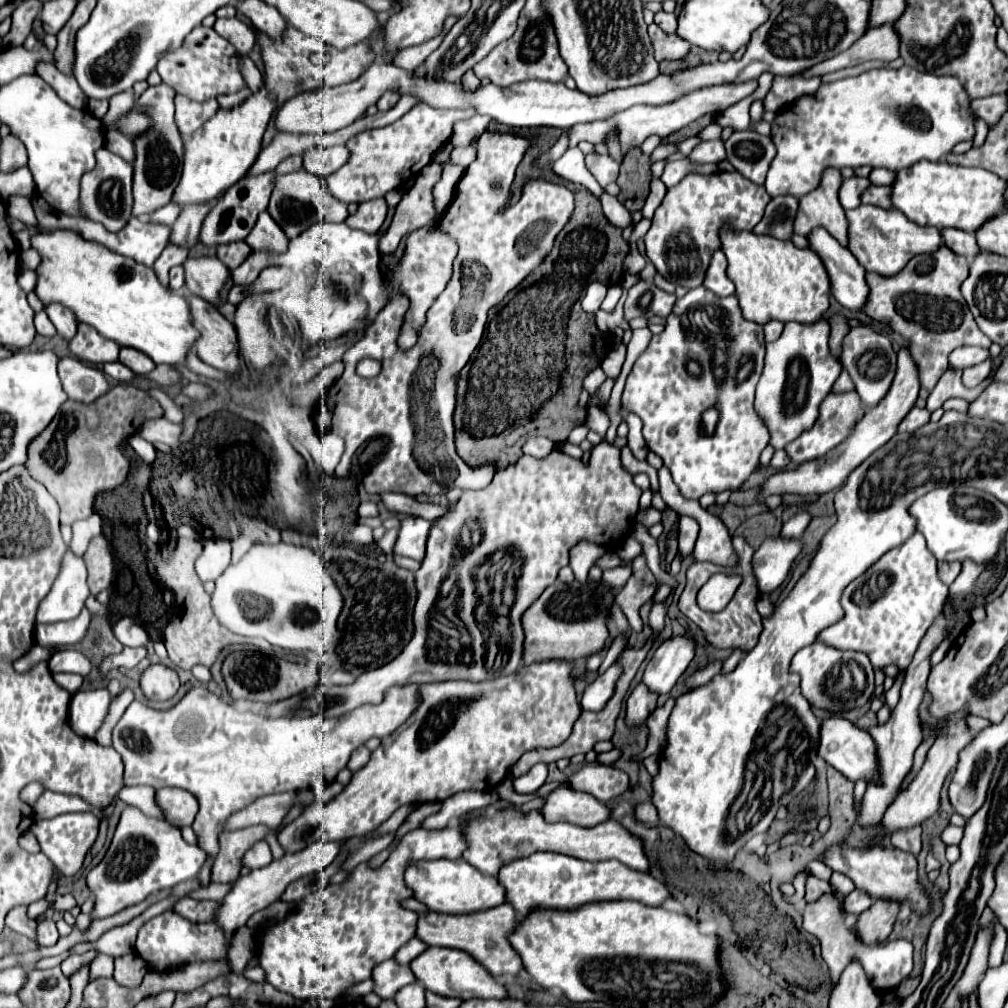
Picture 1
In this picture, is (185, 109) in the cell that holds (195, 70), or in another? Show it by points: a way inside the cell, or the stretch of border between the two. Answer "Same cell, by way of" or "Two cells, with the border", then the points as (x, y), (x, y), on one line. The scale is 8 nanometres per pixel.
Two cells, with the border (177, 94), (185, 95), (186, 97), (189, 97), (192, 101), (197, 101), (198, 103), (207, 103), (212, 99), (216, 99)

